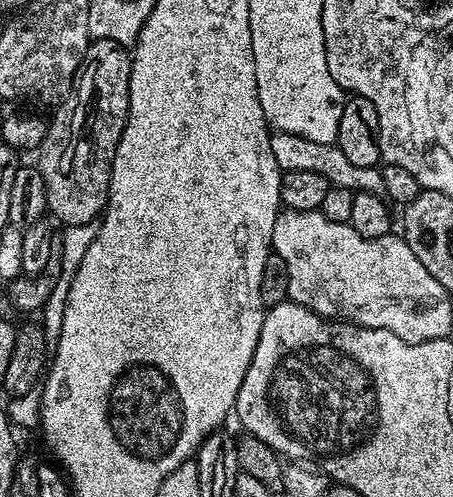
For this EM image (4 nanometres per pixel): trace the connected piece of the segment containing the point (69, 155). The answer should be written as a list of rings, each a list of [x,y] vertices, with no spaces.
[[[91,40],[88,50],[86,51],[86,59],[82,61],[81,69],[76,77],[76,83],[69,96],[61,101],[53,109],[54,117],[48,120],[46,136],[42,140],[42,144],[36,149],[36,167],[40,170],[40,174],[44,178],[44,186],[46,187],[46,206],[49,215],[55,221],[59,220],[59,225],[67,224],[87,224],[93,220],[98,220],[102,213],[106,211],[106,199],[110,193],[110,171],[112,170],[112,162],[116,154],[116,146],[120,142],[120,134],[124,134],[124,126],[128,118],[128,106],[130,105],[130,62],[131,53],[124,46],[120,46],[111,40]]]

